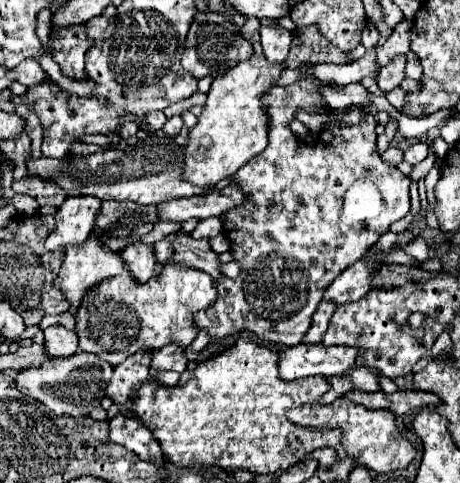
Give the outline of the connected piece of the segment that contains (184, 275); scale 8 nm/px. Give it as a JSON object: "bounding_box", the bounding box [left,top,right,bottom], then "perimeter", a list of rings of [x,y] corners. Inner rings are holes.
{"bounding_box":[76,265,216,365],"perimeter":[[[164,265],[160,279],[150,279],[146,285],[138,285],[128,269],[122,275],[100,283],[90,289],[78,309],[76,335],[80,339],[80,351],[94,353],[110,365],[122,363],[128,355],[142,349],[160,349],[170,343],[178,343],[180,349],[190,347],[196,339],[194,313],[212,307],[216,291],[212,277],[204,271],[196,271],[184,265]]]}

